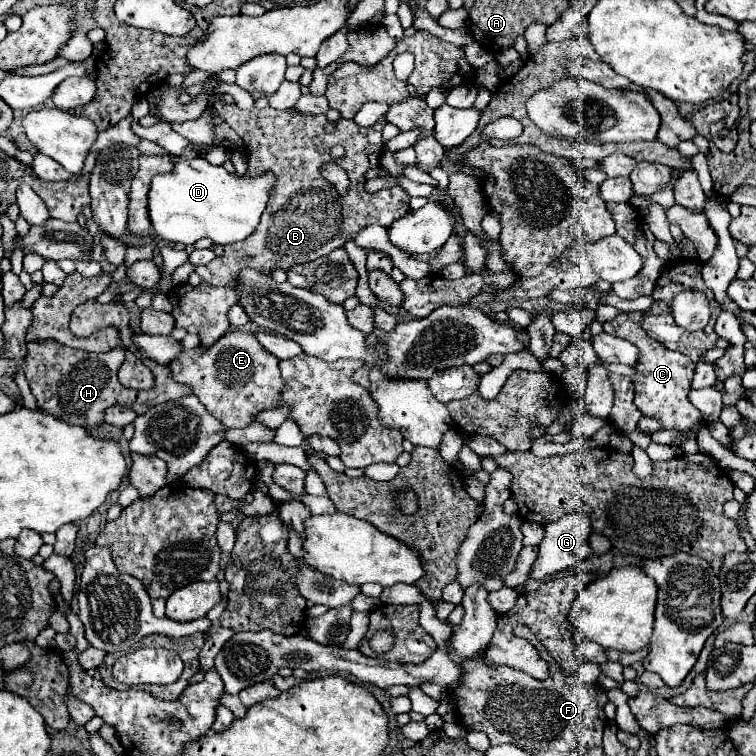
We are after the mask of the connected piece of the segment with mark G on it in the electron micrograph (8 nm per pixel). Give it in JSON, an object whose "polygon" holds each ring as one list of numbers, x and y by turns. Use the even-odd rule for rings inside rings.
{"polygon":[[569,513,569,515,563,515,561,519,553,521,553,523,547,523,545,525,545,537,543,541,539,543,539,555,533,563,533,573,531,577,545,577,549,573,557,573,557,571,563,571,575,563,579,563,581,559,589,557,591,555,591,517,589,515,583,515,583,513]]}

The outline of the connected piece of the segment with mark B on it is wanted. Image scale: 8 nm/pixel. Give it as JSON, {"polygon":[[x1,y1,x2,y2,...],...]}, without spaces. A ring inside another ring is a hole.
{"polygon":[[215,101,213,107,245,141,249,165,247,173,259,175,259,171,265,169,271,169,273,173,277,171,279,185,275,185,275,191,271,193,271,203,263,211,259,227,247,239,243,239,243,243,233,243,231,247,225,247,223,257,215,257,211,263,195,267,203,279,197,287,185,283,175,285,167,293,167,299,173,305,171,313,177,321,175,325,189,333,197,333,203,347,209,347,209,343,215,343,229,331,227,311,239,299,235,277,239,277,241,269,253,267,259,273,271,275,273,269,289,271,295,263,315,261,317,257,329,255,333,249,343,247,347,241,355,239,355,235,367,225,389,227,391,221,403,217,409,211,411,199,401,187,381,189,375,193,365,189,365,173,379,165,383,151,381,129,387,123,385,117,381,117,371,127,359,127,353,119,339,119,337,123,331,123,325,115,291,115,291,111,277,111,272,107,263,111,243,111,237,105,225,101],[331,145,341,145,345,149,345,157,339,159,351,181,345,195,339,195,337,189,319,171,323,163,331,160]]}

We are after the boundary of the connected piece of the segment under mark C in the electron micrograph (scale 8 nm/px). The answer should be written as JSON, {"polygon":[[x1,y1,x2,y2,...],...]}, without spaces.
{"polygon":[[653,305,649,311,637,311,637,313,621,313,613,321,603,323,605,333,611,333,615,337,623,337,639,347,639,365,641,377,635,381,635,405,639,411,643,411,647,417,655,417,663,423,665,429,677,429,685,433,687,437,695,437,697,423,701,421,699,409,691,405,689,391,691,391,691,379,695,373,695,363,687,359,687,355,681,355,679,351,669,351,665,345,661,345,657,339,649,337,647,331,643,331,641,323,645,315,659,315,663,309,659,305]]}

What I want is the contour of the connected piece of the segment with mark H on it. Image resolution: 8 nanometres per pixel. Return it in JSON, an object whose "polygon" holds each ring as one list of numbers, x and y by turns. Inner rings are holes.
{"polygon":[[31,341,27,343,25,377,29,381,31,393,37,399,39,409,71,425,81,425,87,431,93,431,93,427,103,421,103,411,111,405,161,405,193,393,189,385,177,383,173,379,173,373,169,371,167,365,159,365,147,359,145,355,141,357,143,363,149,365,149,369,155,375,155,387,149,391,125,389,117,379,123,355,125,355,123,349,119,351,113,349,107,353,87,353,79,349,69,349,57,341]]}

